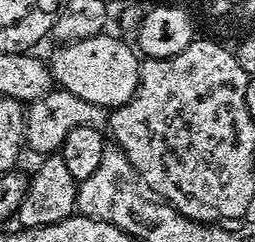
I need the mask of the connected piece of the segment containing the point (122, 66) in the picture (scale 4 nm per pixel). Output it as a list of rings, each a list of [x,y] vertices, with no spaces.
[[[110,33],[60,44],[49,57],[54,82],[65,91],[106,109],[121,107],[137,92],[141,80],[139,55],[132,46]]]

